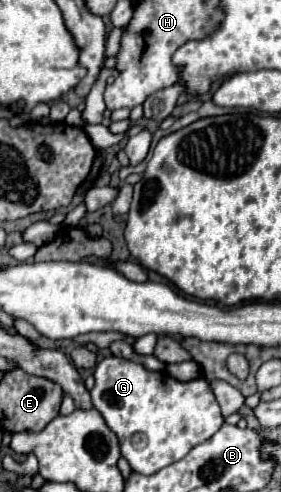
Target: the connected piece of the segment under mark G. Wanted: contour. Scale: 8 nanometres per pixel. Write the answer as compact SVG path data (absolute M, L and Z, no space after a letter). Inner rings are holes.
M110 355L96 365L94 379L96 379L96 385L90 391L92 403L102 413L106 425L118 435L122 457L130 463L132 471L136 473L150 475L150 473L156 473L156 469L162 469L164 461L182 459L194 445L212 437L224 423L220 405L210 389L210 383L204 377L196 377L184 383L170 377L166 371L148 371L138 361Z

